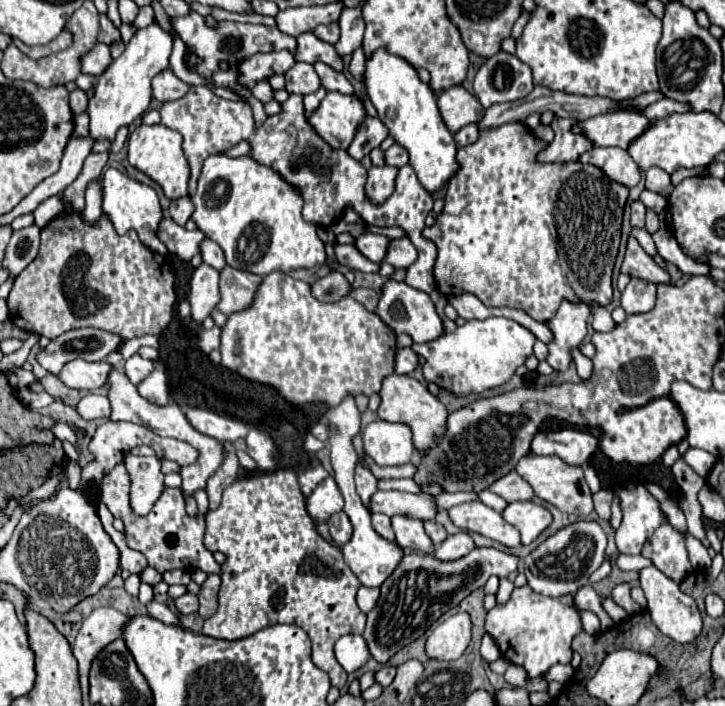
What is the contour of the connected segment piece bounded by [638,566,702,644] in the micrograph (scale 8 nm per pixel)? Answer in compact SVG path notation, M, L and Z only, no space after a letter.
M656 566L642 568L638 572L638 578L640 578L640 586L642 586L642 590L646 594L646 600L648 600L648 612L652 616L654 624L660 628L660 632L670 636L674 642L680 642L680 644L694 642L696 636L702 630L702 618L700 618L700 612L698 612L698 606L696 606L694 598L684 594L678 588L678 584L674 580L666 578Z

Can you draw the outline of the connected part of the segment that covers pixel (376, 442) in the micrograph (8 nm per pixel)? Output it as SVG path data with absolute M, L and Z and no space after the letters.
M376 420L366 426L362 440L364 450L378 466L398 466L412 460L414 444L410 444L410 428L406 428L406 424Z

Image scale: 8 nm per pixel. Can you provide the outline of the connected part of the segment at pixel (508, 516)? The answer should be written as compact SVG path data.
M510 502L502 518L520 530L522 544L530 544L552 522L552 514L534 502Z

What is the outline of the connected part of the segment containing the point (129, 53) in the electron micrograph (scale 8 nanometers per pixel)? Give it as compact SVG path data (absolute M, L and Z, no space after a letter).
M154 22L148 28L136 30L132 40L128 42L124 54L116 58L104 74L98 78L94 86L94 96L88 104L88 116L90 116L90 138L92 140L110 140L114 142L116 132L122 126L130 126L138 116L142 116L148 110L148 104L152 100L152 78L168 68L168 58L172 52L172 38L168 32L160 30L160 26Z

